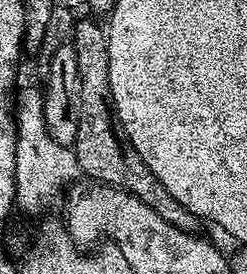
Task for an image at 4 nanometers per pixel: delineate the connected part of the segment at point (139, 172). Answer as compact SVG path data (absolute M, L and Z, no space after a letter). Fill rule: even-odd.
M89 18L82 19L75 25L74 38L72 38L80 81L79 124L76 126L76 137L72 150L78 162L79 172L83 176L87 175L90 178L87 180L93 181L95 184L117 187L123 191L127 191L129 195L135 195L137 199L144 201L144 205L148 205L148 209L152 209L160 217L164 217L164 221L168 221L168 225L176 225L176 229L180 229L181 231L197 232L199 230L198 227L200 227L200 220L188 209L184 209L184 205L180 205L180 201L176 201L176 197L172 197L172 193L168 193L168 189L164 189L164 185L160 185L160 177L156 177L156 173L152 173L152 169L148 169L148 165L144 165L140 153L136 153L136 149L126 139L125 135L122 134L110 102L106 27L103 24L98 24L101 22L97 18Z

